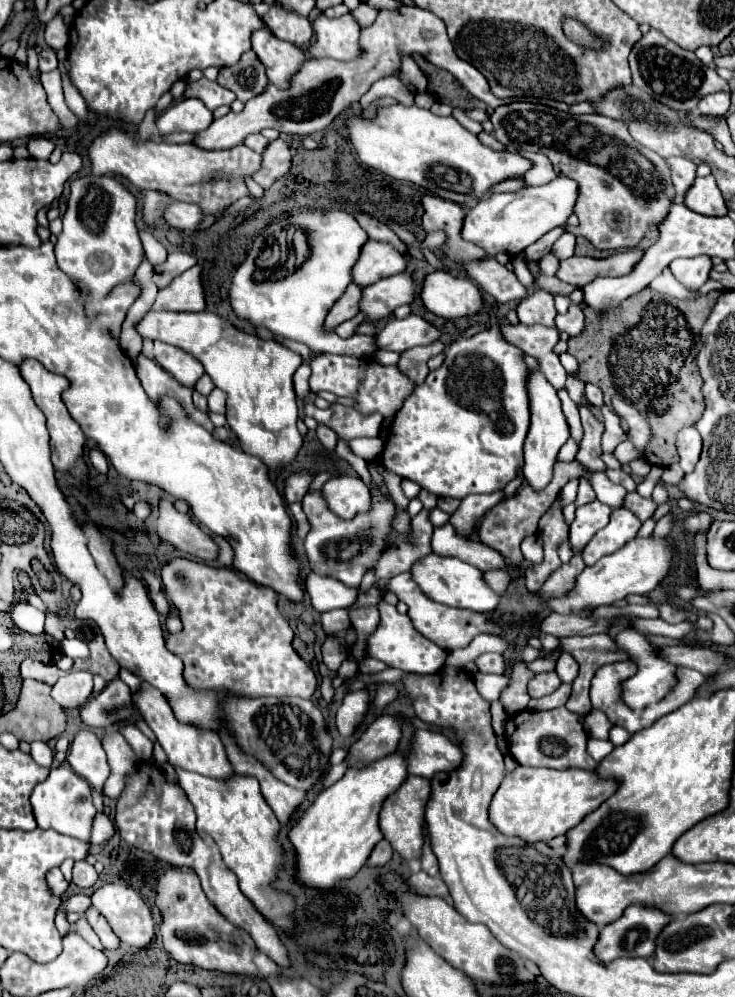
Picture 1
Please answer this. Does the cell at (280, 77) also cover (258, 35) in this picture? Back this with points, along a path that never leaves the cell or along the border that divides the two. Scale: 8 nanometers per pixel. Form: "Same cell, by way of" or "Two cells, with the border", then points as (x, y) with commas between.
Same cell, by way of (282, 67), (262, 52)

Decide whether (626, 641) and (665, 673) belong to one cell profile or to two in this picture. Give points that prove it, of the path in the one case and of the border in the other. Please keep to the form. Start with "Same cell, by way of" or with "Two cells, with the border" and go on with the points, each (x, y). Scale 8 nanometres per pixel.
Same cell, by way of (646, 661)

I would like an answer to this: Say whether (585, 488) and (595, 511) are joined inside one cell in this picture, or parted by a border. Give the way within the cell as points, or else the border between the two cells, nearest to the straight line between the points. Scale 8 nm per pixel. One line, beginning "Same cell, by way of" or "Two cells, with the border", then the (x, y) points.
Two cells, with the border (577, 507), (588, 504), (590, 501), (596, 499)

